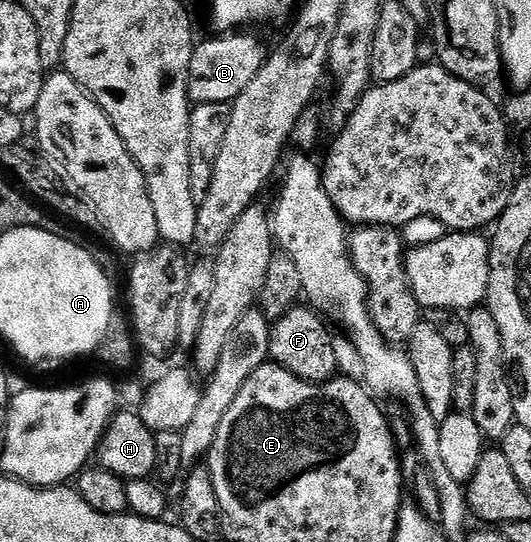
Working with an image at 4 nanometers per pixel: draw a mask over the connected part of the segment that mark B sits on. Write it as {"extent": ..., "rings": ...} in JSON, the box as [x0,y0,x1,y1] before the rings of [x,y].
{"extent":[186,29,268,104],"rings":[[[238,29],[233,33],[223,34],[218,39],[206,39],[197,44],[192,53],[192,61],[188,69],[186,94],[189,95],[191,104],[196,103],[224,103],[233,104],[244,89],[248,89],[248,81],[260,73],[262,64],[268,54],[267,48],[262,48],[262,43],[246,29]]]}

